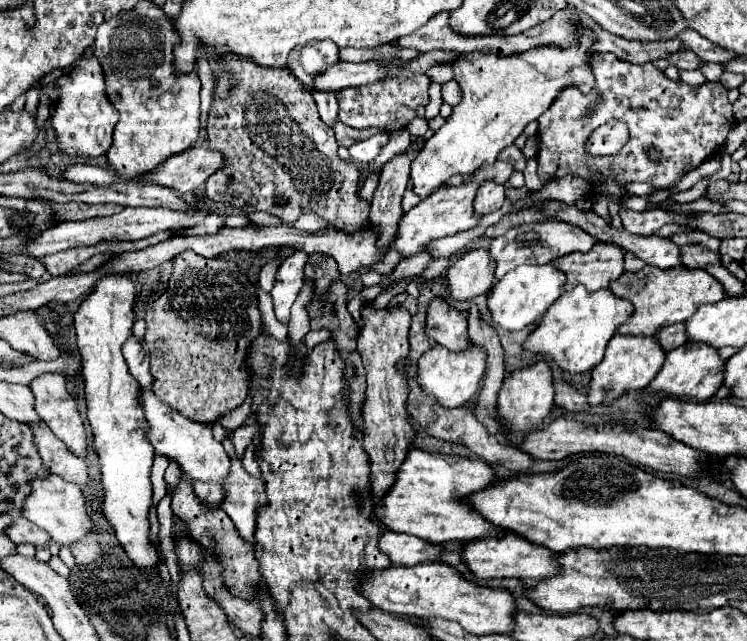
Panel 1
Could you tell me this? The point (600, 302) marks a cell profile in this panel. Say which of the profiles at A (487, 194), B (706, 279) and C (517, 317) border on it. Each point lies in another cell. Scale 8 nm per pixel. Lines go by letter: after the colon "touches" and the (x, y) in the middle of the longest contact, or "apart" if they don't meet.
A: apart
B: touches (626, 299)
C: touches (551, 306)

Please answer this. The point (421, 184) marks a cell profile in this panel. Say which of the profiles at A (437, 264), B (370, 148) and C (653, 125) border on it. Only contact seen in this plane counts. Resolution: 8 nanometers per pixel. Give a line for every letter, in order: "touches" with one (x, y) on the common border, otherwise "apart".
A: apart
B: apart
C: touches (575, 86)

